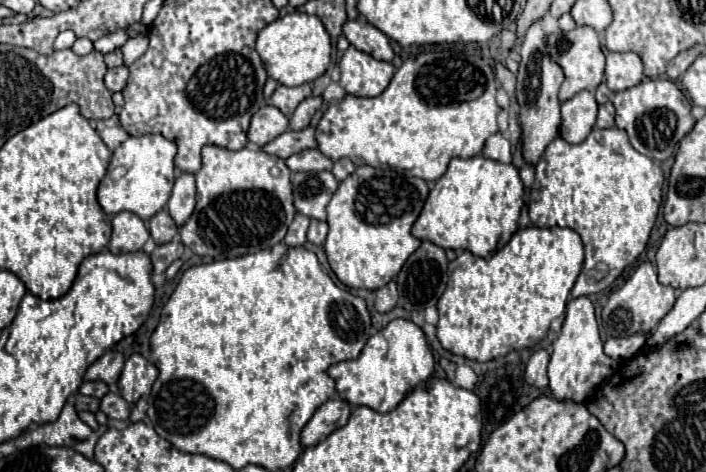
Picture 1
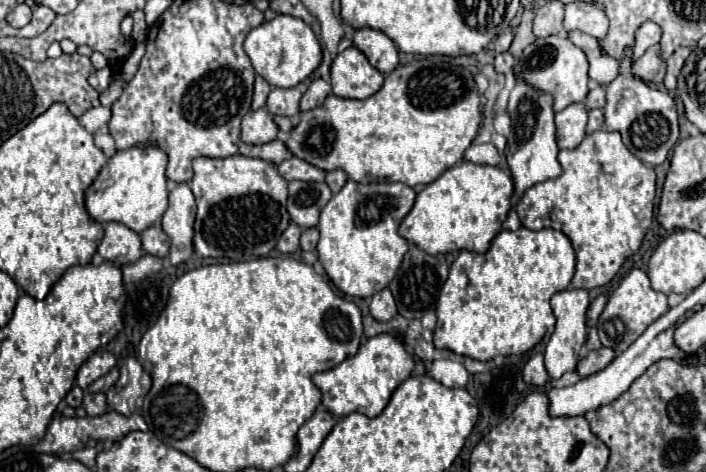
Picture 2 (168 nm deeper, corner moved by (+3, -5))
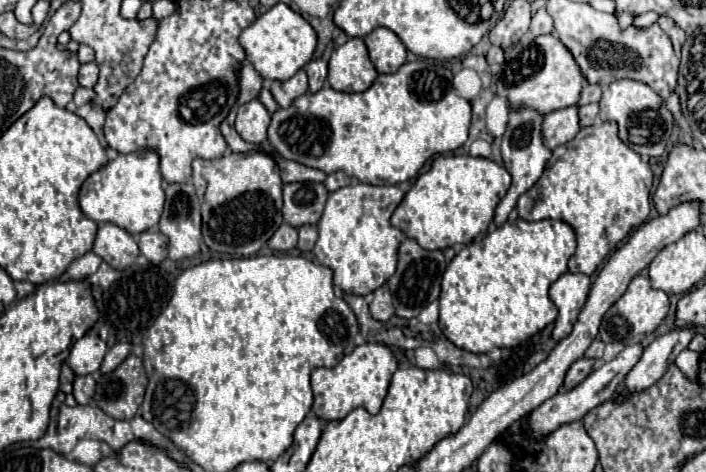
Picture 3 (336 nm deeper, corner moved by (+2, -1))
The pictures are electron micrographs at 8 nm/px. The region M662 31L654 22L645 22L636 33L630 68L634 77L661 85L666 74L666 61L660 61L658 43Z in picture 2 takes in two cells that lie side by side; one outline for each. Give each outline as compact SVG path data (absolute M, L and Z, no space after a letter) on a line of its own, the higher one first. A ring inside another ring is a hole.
M645 22L638 33L636 33L636 44L632 51L632 61L638 61L643 57L643 54L647 52L647 49L651 49L652 46L658 45L661 39L662 31L658 25L654 22Z
M659 46L647 49L642 58L631 64L634 77L641 78L650 84L661 85L666 74L666 61L660 61Z

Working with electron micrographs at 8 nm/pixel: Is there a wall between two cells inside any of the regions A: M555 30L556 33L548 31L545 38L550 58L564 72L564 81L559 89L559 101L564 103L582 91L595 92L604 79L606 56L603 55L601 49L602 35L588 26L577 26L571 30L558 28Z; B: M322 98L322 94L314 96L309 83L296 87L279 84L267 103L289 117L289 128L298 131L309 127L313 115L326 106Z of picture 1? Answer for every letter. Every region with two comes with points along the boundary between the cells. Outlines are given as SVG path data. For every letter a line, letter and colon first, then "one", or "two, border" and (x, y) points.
A: one
B: two, border (312, 94), (307, 96), (295, 108), (289, 118)

